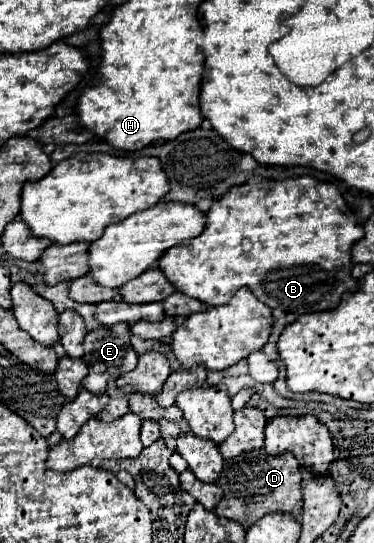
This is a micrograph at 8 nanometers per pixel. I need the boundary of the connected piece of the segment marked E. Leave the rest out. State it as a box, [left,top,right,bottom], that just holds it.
[81,322,137,394]

